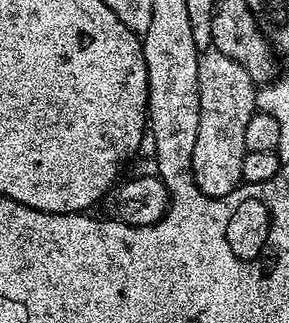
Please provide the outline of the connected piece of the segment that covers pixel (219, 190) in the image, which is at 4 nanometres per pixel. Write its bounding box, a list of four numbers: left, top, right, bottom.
[190,47,257,197]

